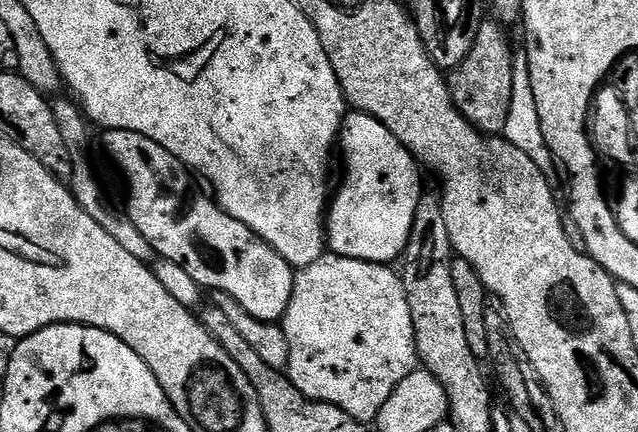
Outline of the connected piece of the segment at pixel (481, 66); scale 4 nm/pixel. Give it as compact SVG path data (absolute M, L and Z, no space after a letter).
M497 21L478 23L476 41L460 66L448 75L450 96L456 110L483 135L498 137L506 130L508 109L512 105L512 73L515 48L510 48L507 28Z

